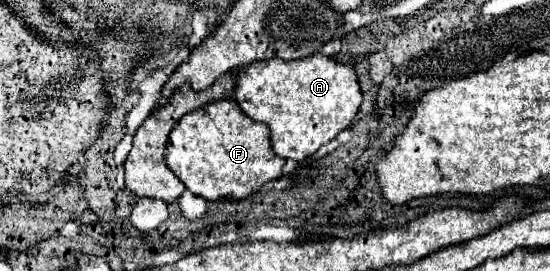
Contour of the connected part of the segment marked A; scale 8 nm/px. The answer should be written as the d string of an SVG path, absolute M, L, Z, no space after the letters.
M310 55L292 61L254 61L242 67L234 99L248 117L270 127L272 149L278 157L304 161L342 129L350 127L360 109L362 93L350 65L324 55Z

